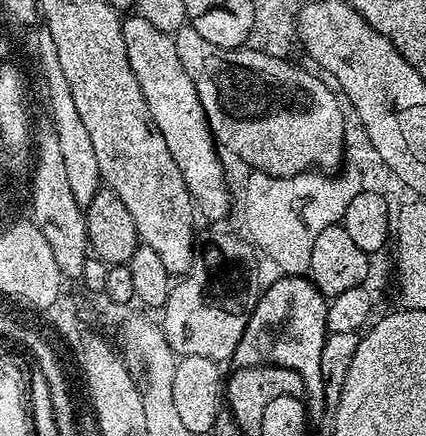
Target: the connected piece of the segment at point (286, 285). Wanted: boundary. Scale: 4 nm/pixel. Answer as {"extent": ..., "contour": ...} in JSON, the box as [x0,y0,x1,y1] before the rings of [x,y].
{"extent":[230,277,329,420],"contour":[[[284,277],[266,288],[250,310],[249,322],[238,340],[238,348],[230,359],[233,367],[285,366],[298,376],[304,385],[303,401],[309,419],[316,420],[326,413],[322,384],[322,344],[329,336],[326,324],[328,299],[307,277]]]}

